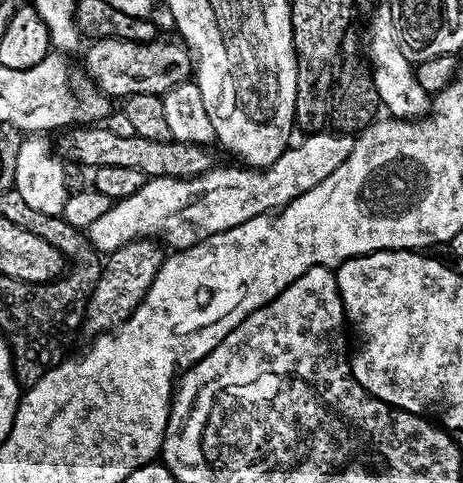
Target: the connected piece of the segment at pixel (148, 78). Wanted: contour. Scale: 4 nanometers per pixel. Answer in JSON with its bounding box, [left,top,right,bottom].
[86,36,192,100]

